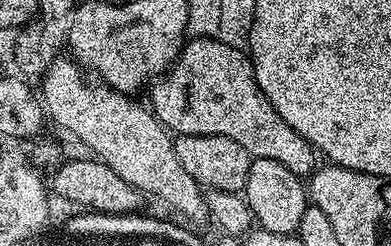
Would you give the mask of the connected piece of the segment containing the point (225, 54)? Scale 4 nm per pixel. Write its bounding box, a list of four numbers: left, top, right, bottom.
[151,38,319,178]

